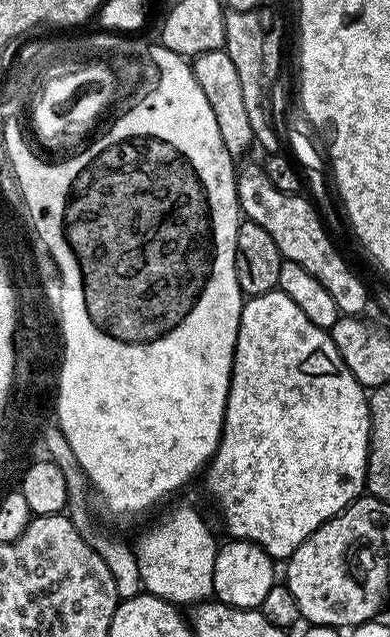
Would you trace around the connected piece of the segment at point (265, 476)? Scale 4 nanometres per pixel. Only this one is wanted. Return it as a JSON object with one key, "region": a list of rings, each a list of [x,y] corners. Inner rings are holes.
{"region":[[[270,290],[267,294],[256,294],[247,297],[242,303],[242,315],[240,316],[240,328],[234,345],[234,363],[230,373],[230,387],[228,388],[228,400],[224,408],[224,424],[222,435],[218,441],[218,451],[215,452],[212,461],[204,471],[206,478],[206,490],[214,494],[214,502],[226,521],[226,530],[229,537],[243,542],[255,542],[264,552],[268,552],[275,560],[289,560],[292,552],[316,528],[320,528],[327,520],[334,518],[345,506],[349,506],[355,498],[363,493],[366,484],[366,461],[370,451],[370,404],[367,391],[358,383],[356,376],[348,372],[336,344],[330,338],[329,333],[304,316],[300,308],[288,296],[284,296],[282,290]]]}

